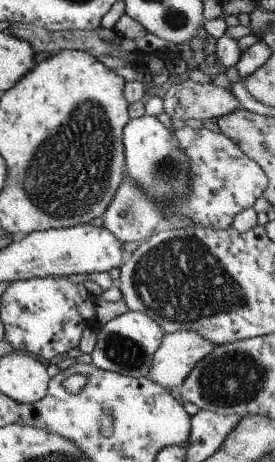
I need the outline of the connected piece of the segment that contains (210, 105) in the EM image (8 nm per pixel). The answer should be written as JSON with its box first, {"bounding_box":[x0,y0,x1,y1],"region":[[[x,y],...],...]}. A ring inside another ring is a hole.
{"bounding_box":[162,80,239,121],"region":[[[189,80],[180,84],[171,85],[162,99],[164,113],[169,117],[175,117],[181,121],[187,120],[188,118],[201,121],[214,117],[219,119],[238,110],[239,104],[227,89],[223,89],[212,83],[199,84]]]}

